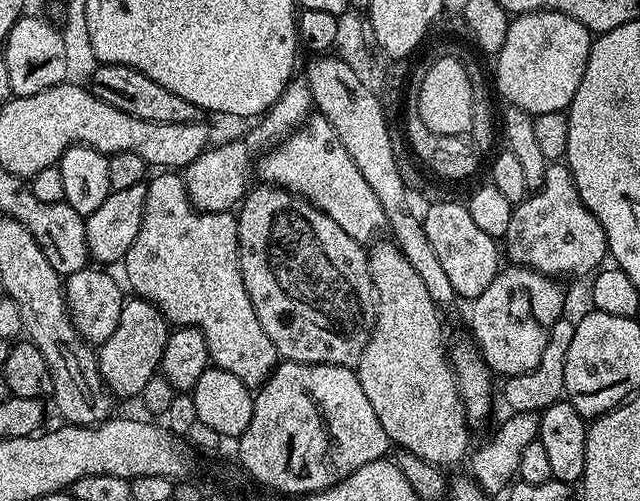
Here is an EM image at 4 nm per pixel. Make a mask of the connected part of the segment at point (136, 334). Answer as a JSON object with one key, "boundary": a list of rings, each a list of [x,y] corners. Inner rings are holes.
{"boundary":[[[136,296],[124,300],[117,329],[97,349],[101,379],[112,395],[116,398],[138,398],[142,394],[145,383],[149,383],[149,379],[156,376],[168,332],[167,318],[152,301]]]}

